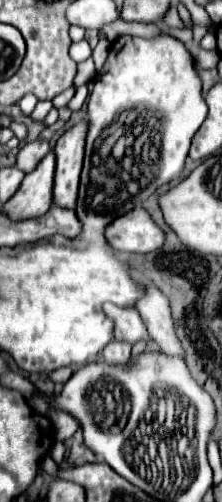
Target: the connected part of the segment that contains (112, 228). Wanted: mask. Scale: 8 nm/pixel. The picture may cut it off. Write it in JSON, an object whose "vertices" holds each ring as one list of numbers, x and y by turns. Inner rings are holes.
{"vertices":[[133,208,107,226,107,244,115,252,147,254,163,246,163,232,143,208]]}

